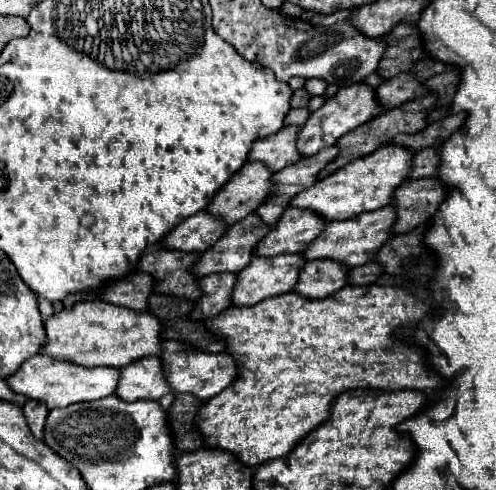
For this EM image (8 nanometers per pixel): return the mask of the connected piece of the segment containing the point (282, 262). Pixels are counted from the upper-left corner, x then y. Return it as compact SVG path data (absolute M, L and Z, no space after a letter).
M281 254L271 258L257 258L237 272L237 282L231 294L231 304L253 306L259 300L287 294L295 288L303 268L301 254Z

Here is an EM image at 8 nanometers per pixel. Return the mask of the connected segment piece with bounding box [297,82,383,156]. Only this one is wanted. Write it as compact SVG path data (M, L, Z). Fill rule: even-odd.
M359 82L359 84L351 84L351 88L341 88L319 110L315 110L307 118L307 122L299 128L299 134L297 134L297 150L299 150L301 156L313 156L321 148L333 146L343 134L347 134L347 132L363 126L365 122L369 122L379 112L383 112L383 108L379 108L379 104L375 104L375 90L369 88L367 84Z

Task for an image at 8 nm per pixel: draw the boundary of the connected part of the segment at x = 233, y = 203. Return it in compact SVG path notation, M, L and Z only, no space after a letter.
M261 162L245 164L223 188L217 190L205 210L227 224L243 220L243 216L255 212L255 208L267 198L267 192L271 190L271 176L271 170Z

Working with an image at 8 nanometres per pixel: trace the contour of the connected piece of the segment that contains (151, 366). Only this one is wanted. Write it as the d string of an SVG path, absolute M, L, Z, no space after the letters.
M145 356L123 366L115 396L125 402L135 400L159 400L169 394L171 388L163 384L163 368L159 368L159 356Z

